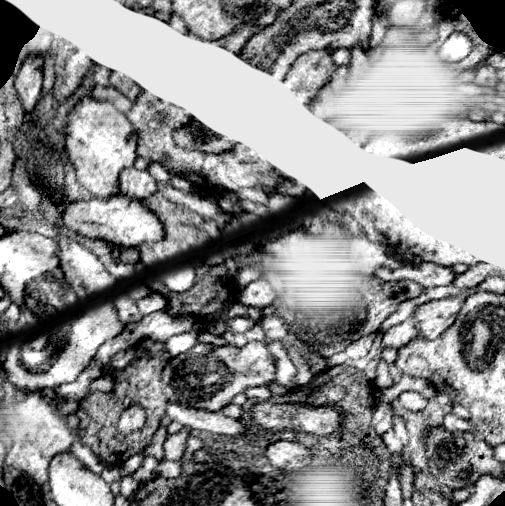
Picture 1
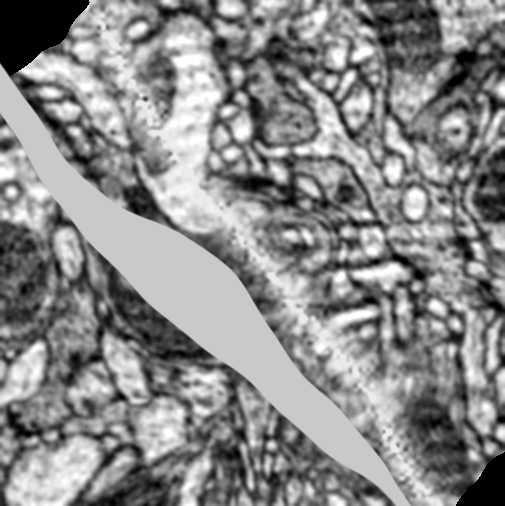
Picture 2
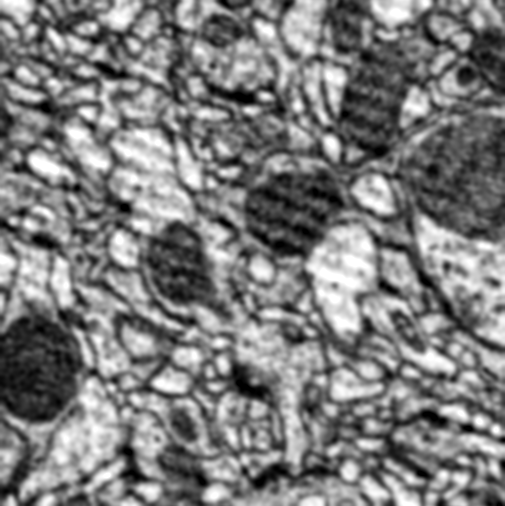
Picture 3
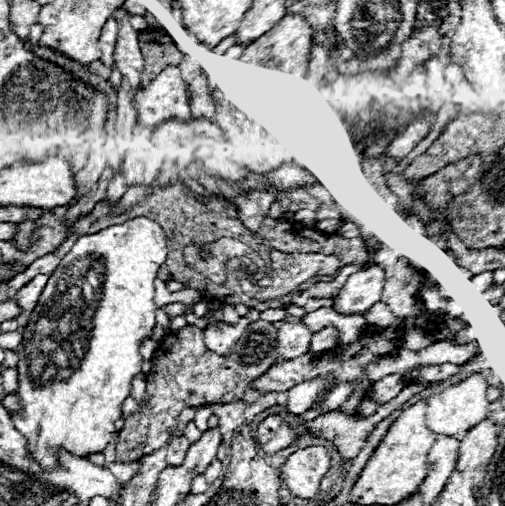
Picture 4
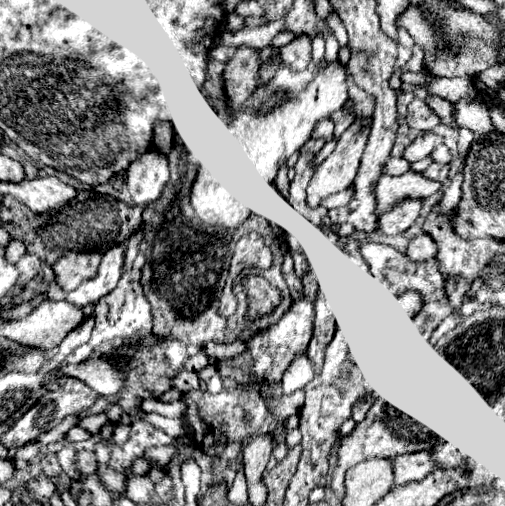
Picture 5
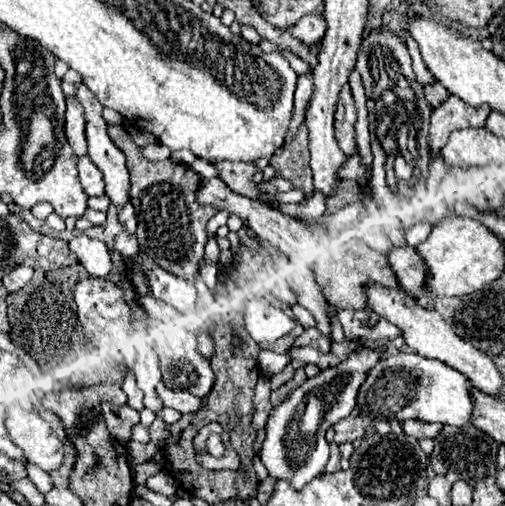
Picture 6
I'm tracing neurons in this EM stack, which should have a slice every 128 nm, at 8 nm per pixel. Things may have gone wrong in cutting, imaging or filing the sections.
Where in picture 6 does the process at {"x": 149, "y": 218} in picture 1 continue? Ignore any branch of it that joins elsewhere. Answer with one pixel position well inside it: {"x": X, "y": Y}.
{"x": 425, "y": 333}

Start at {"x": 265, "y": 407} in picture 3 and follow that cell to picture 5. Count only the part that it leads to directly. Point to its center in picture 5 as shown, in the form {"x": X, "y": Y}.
{"x": 397, "y": 166}

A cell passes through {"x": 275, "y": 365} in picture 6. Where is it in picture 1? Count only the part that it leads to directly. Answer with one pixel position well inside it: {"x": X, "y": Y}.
{"x": 153, "y": 302}

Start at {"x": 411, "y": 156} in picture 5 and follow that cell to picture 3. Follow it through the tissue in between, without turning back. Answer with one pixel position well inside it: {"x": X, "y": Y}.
{"x": 263, "y": 442}

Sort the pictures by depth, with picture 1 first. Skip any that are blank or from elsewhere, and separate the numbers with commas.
1, 6, 4, 2, 5, 3

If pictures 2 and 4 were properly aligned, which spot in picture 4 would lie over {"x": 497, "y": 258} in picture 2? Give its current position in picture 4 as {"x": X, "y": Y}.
{"x": 424, "y": 381}

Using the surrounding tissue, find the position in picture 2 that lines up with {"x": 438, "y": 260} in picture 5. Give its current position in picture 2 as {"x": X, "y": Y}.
{"x": 406, "y": 151}

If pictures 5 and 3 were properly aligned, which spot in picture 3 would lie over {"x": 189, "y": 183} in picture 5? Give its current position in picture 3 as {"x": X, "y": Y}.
{"x": 368, "y": 236}

